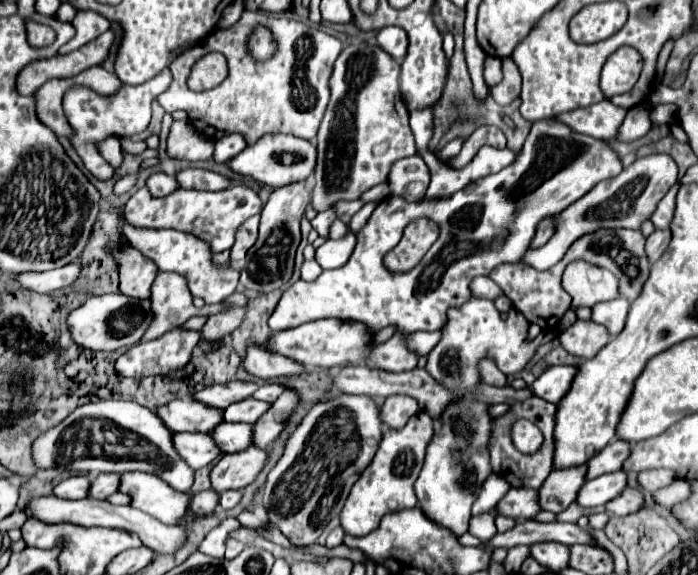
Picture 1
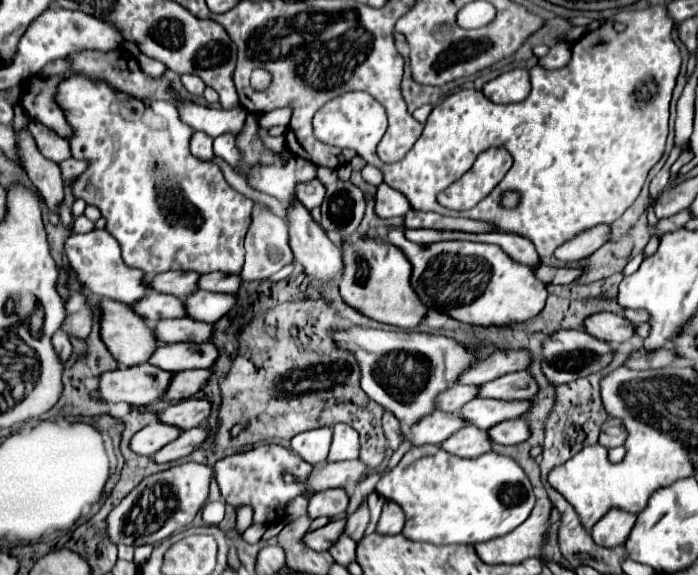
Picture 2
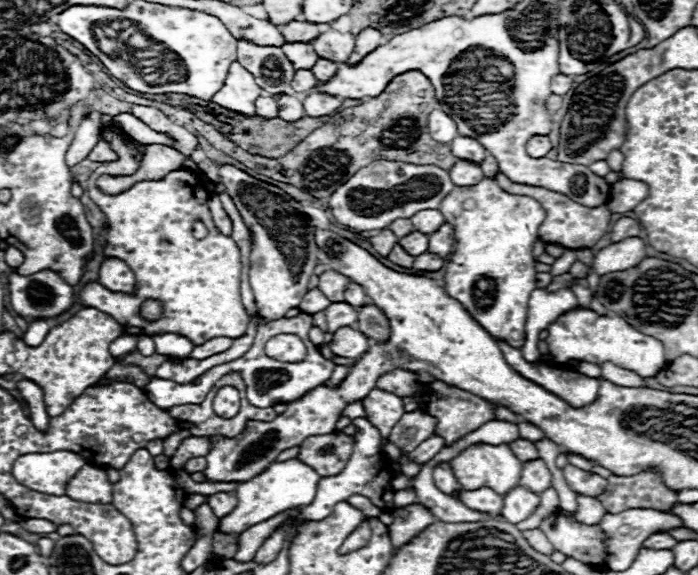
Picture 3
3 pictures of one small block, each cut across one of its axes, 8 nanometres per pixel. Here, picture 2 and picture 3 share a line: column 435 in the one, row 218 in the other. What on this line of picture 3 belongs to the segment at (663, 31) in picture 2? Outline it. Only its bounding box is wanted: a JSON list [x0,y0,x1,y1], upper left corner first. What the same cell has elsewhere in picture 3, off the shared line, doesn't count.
[80,124,250,346]

